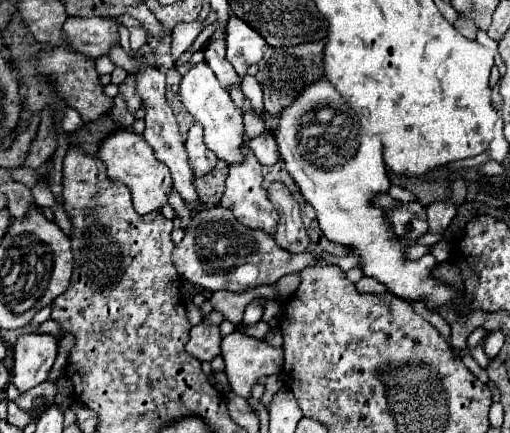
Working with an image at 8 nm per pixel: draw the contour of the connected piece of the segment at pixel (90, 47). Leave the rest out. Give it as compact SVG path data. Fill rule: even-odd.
M69 16L65 20L63 36L69 42L71 50L89 58L105 56L109 52L109 46L119 40L117 26L111 20L79 16Z

